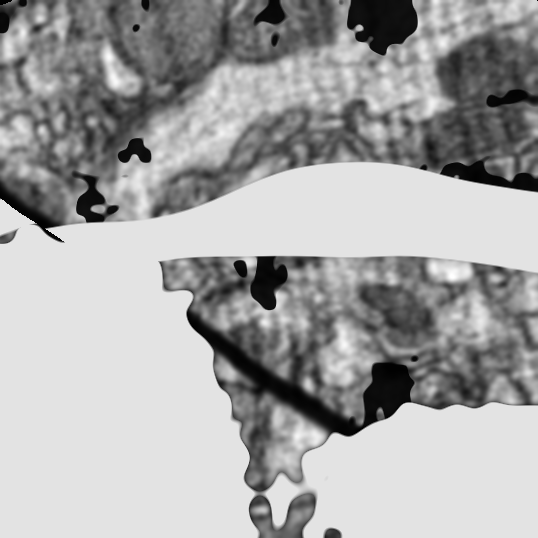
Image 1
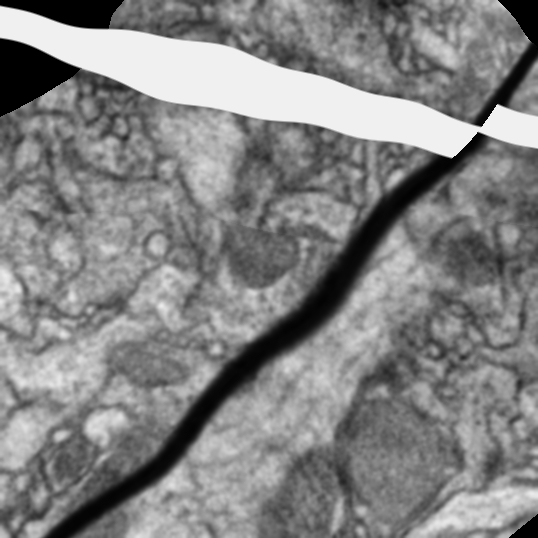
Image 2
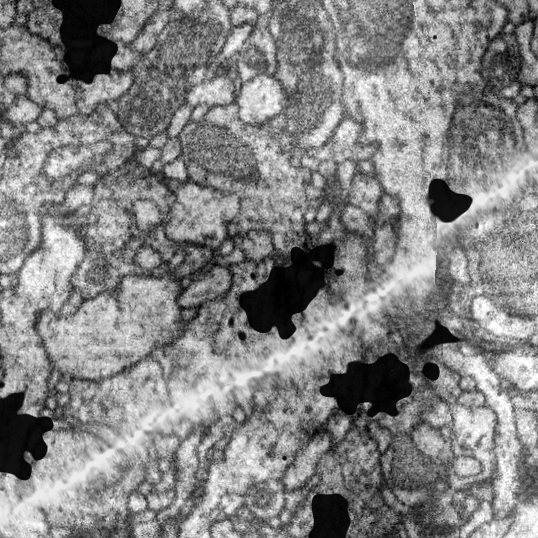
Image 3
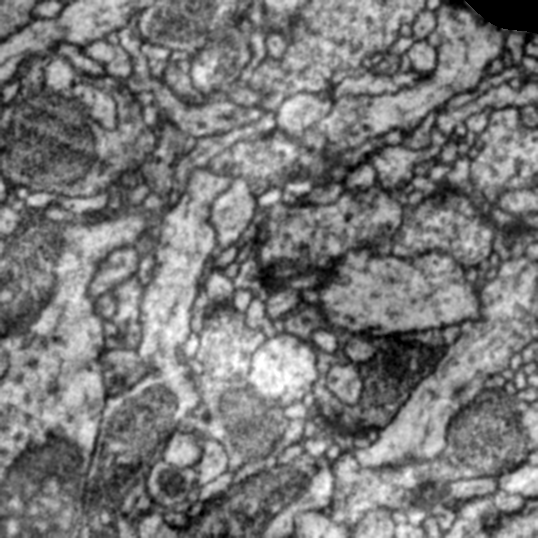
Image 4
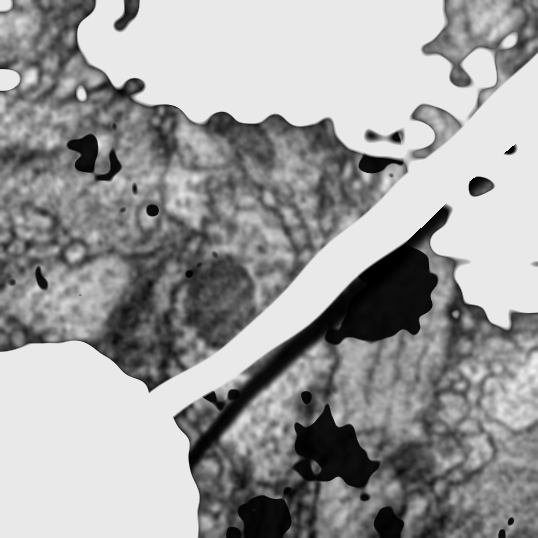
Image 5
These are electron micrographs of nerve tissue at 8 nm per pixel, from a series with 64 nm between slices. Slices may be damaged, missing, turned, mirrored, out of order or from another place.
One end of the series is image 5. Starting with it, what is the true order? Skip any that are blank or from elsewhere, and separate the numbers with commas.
5, 2, 1, 3, 4

